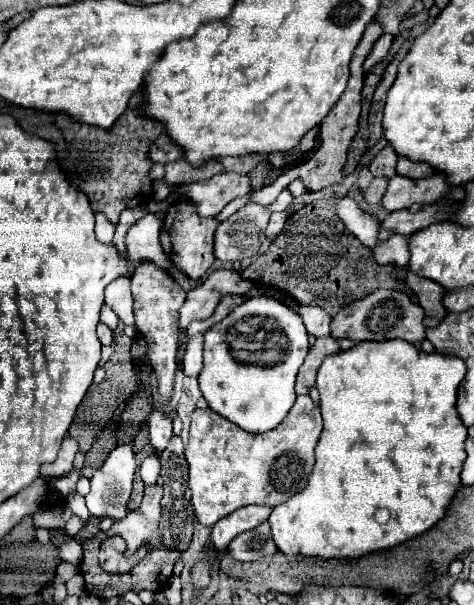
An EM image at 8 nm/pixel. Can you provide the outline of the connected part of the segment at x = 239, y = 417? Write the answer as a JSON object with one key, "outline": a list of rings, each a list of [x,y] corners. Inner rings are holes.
{"outline":[[[260,294],[236,306],[204,336],[204,368],[198,376],[208,406],[246,432],[276,428],[294,406],[294,380],[308,354],[308,332],[296,310]]]}

